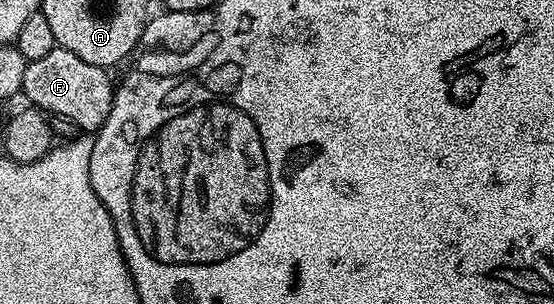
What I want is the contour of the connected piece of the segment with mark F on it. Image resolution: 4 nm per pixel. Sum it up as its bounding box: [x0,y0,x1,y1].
[21,46,115,134]

